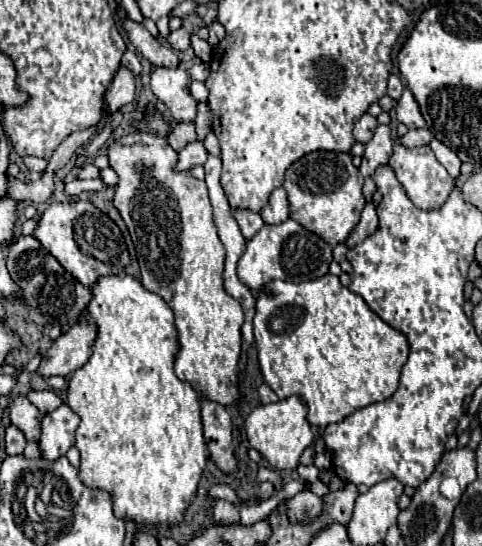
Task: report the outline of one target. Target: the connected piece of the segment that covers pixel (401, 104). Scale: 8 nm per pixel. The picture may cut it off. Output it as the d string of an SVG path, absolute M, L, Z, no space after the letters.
M404 89L402 97L396 103L396 119L404 123L408 129L422 129L426 125L410 89Z

